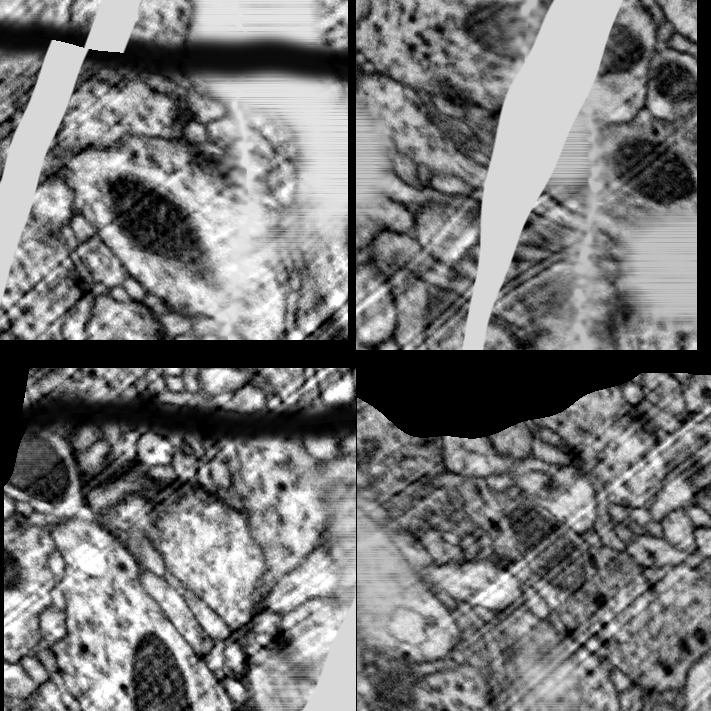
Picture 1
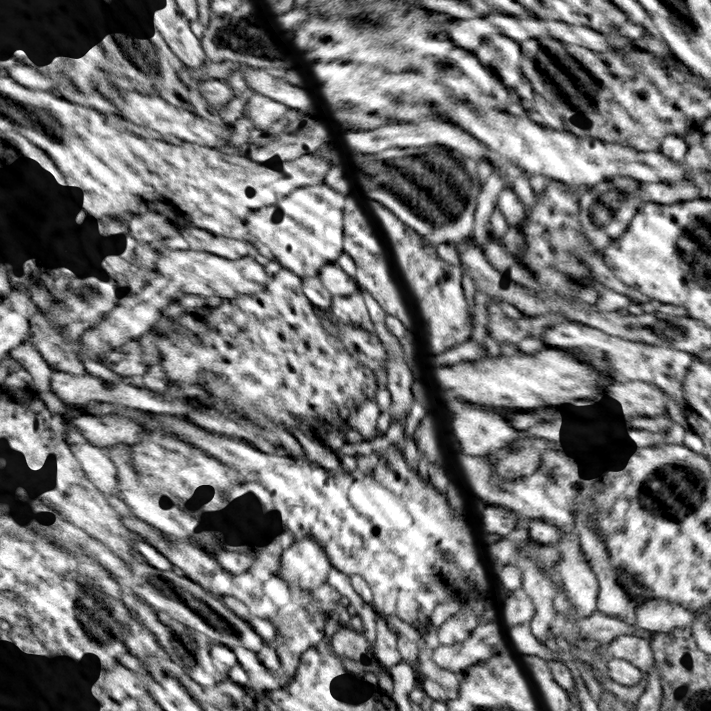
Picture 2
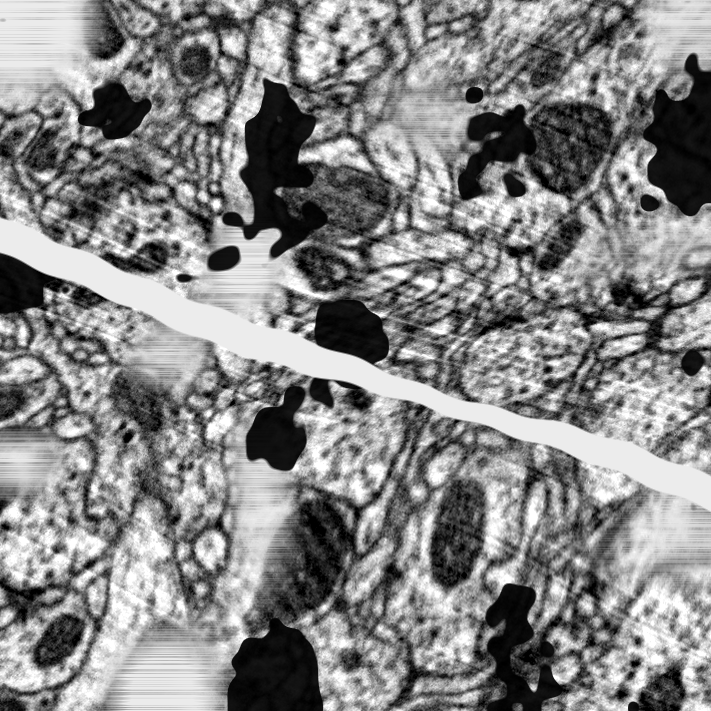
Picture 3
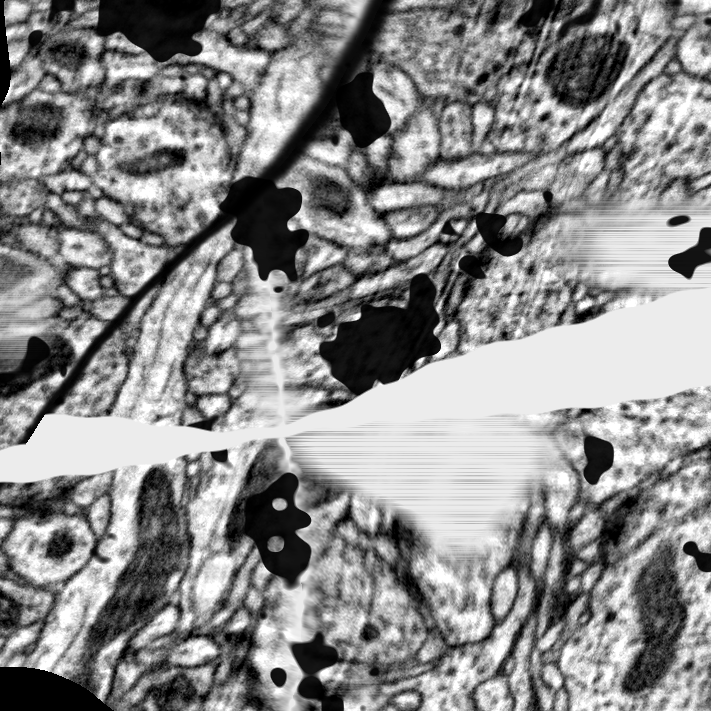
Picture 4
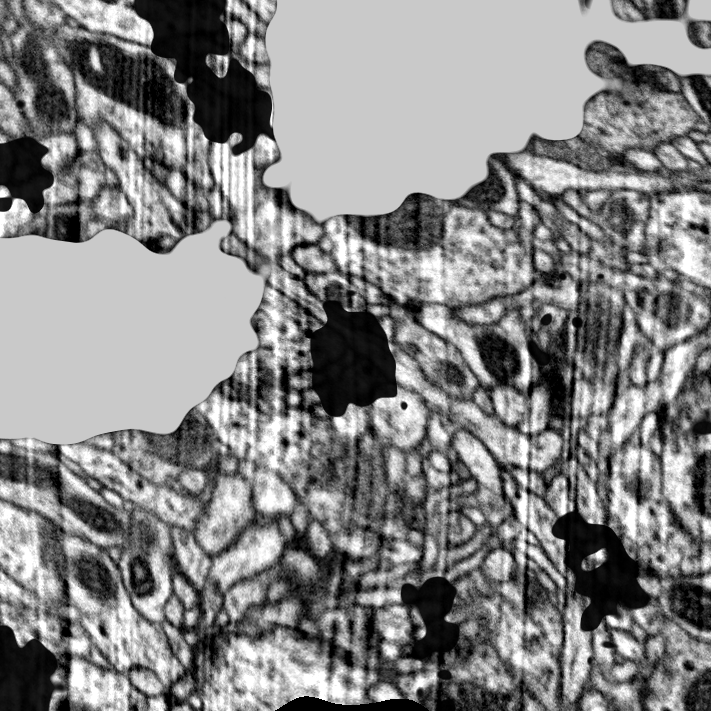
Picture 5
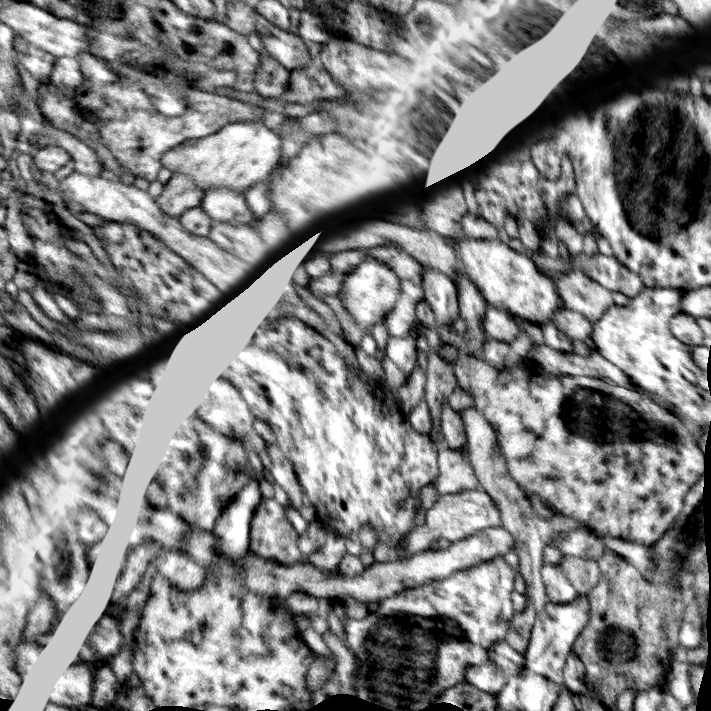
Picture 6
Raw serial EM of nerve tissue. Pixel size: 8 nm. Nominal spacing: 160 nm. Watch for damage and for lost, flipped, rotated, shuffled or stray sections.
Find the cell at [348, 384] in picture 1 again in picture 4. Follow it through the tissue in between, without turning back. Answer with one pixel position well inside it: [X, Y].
[454, 133]

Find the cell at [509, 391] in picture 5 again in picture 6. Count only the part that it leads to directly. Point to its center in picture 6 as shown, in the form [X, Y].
[441, 294]

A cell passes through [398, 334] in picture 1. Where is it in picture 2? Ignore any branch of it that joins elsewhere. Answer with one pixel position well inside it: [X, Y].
[400, 373]

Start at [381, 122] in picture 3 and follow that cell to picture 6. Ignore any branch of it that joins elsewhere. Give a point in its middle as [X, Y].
[239, 156]

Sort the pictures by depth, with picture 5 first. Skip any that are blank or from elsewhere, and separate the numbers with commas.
5, 2, 6, 1, 4, 3

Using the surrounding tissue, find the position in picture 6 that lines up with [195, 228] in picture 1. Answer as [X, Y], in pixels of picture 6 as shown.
[351, 442]

